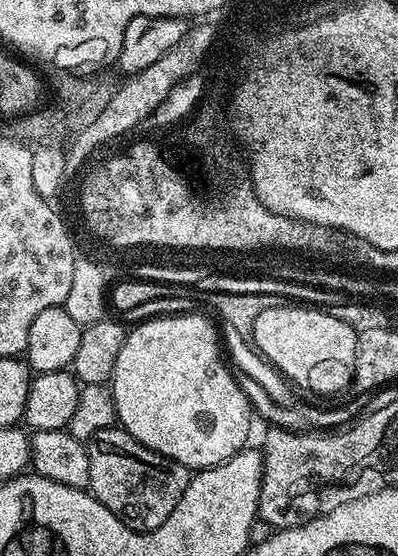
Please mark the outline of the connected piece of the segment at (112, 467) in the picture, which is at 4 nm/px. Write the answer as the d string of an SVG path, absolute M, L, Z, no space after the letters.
M120 426L99 430L99 434L95 434L92 440L88 441L87 447L91 462L88 491L92 492L93 497L99 502L103 502L103 506L107 506L107 510L111 510L111 514L118 516L127 527L134 528L137 532L155 530L159 526L163 526L163 522L167 522L167 518L171 518L171 510L175 510L179 498L183 498L183 490L187 490L189 485L190 469L143 446L143 442L139 442Z

